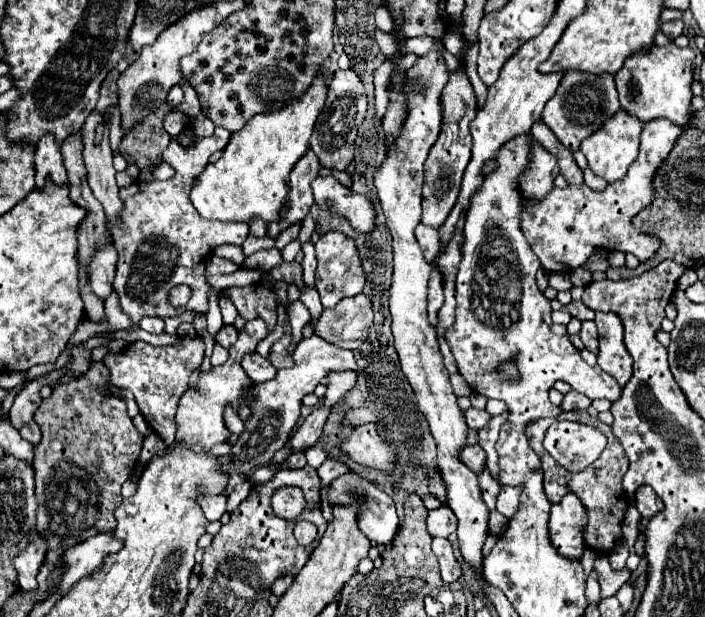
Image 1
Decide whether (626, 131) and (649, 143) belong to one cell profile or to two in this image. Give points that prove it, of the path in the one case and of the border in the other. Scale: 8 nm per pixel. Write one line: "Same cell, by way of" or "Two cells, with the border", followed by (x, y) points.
Two cells, with the border (609, 184), (621, 181), (626, 176), (632, 163), (636, 161), (637, 154), (640, 152), (640, 137), (643, 124)

